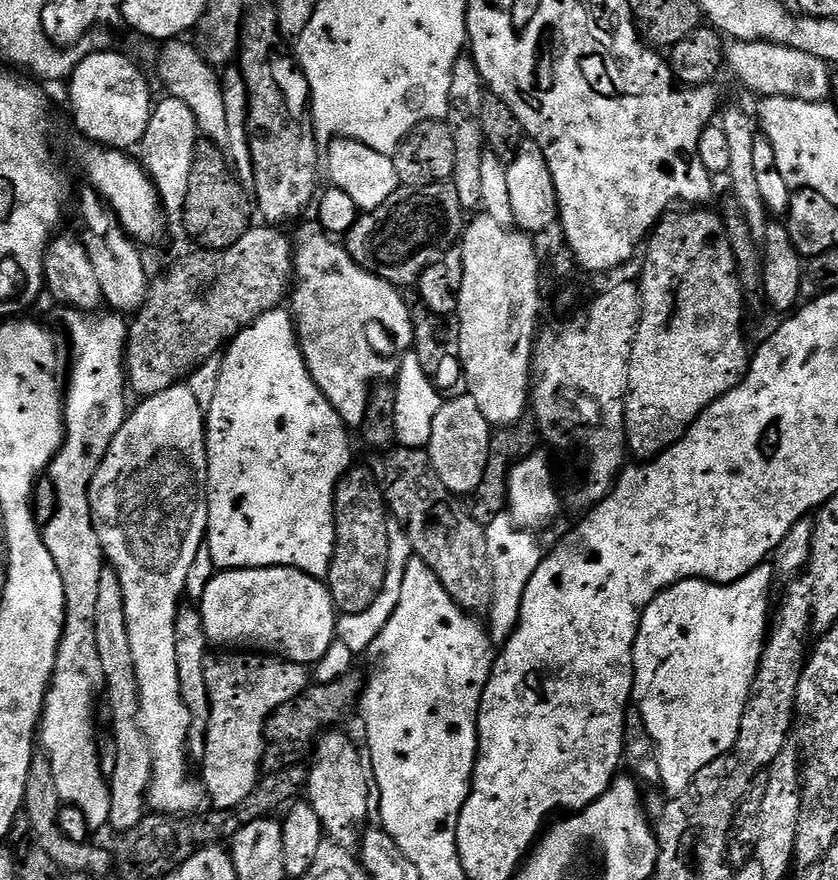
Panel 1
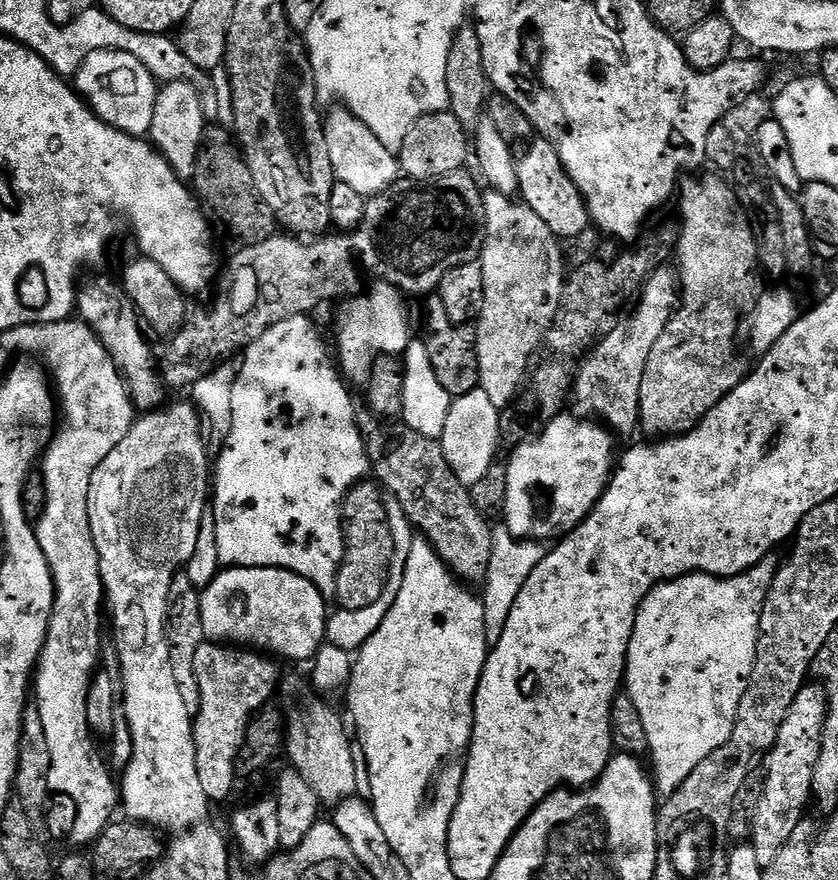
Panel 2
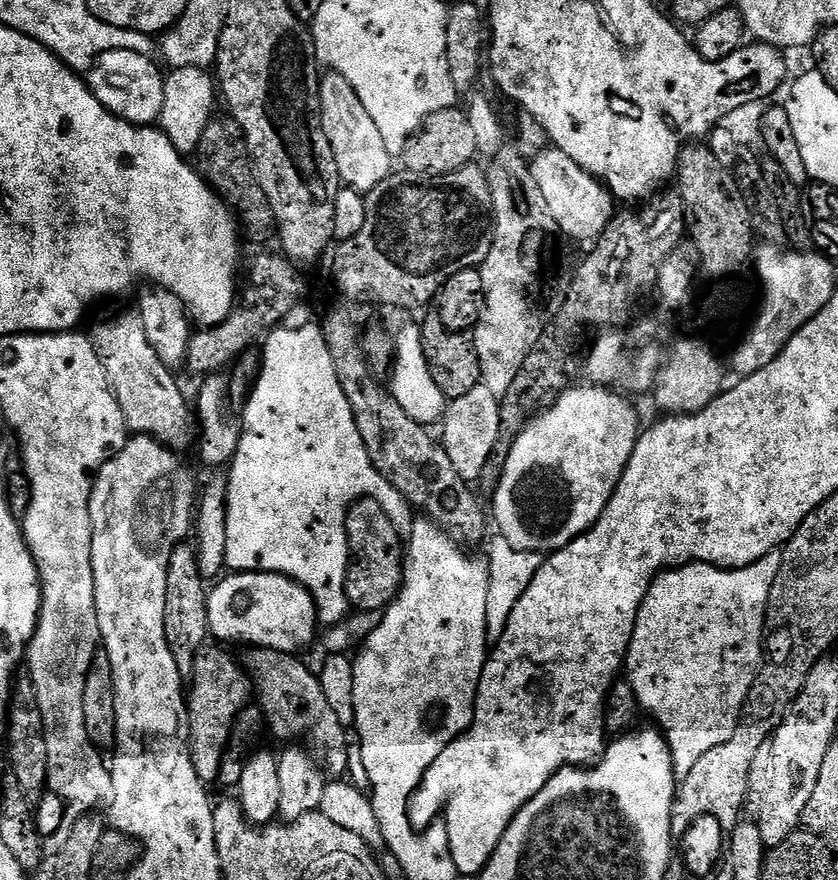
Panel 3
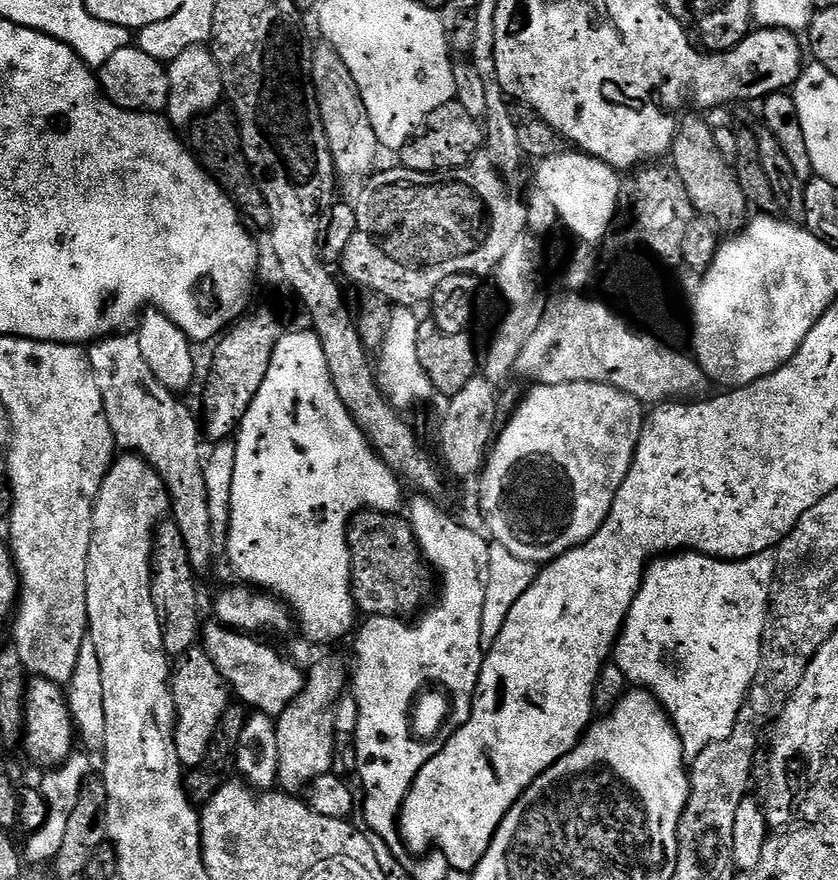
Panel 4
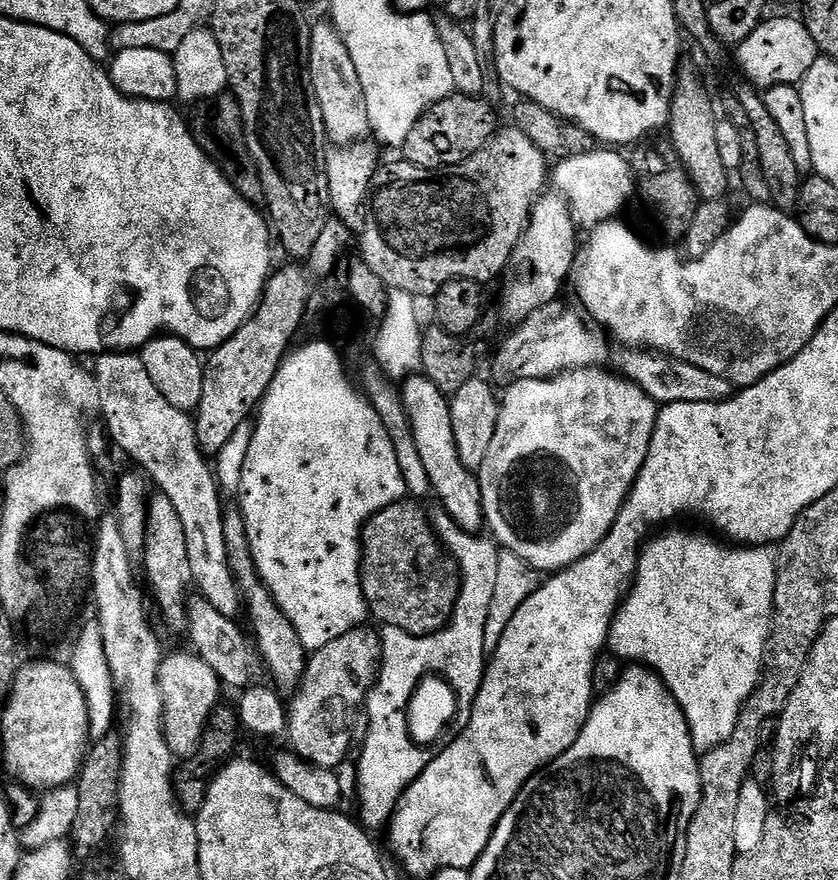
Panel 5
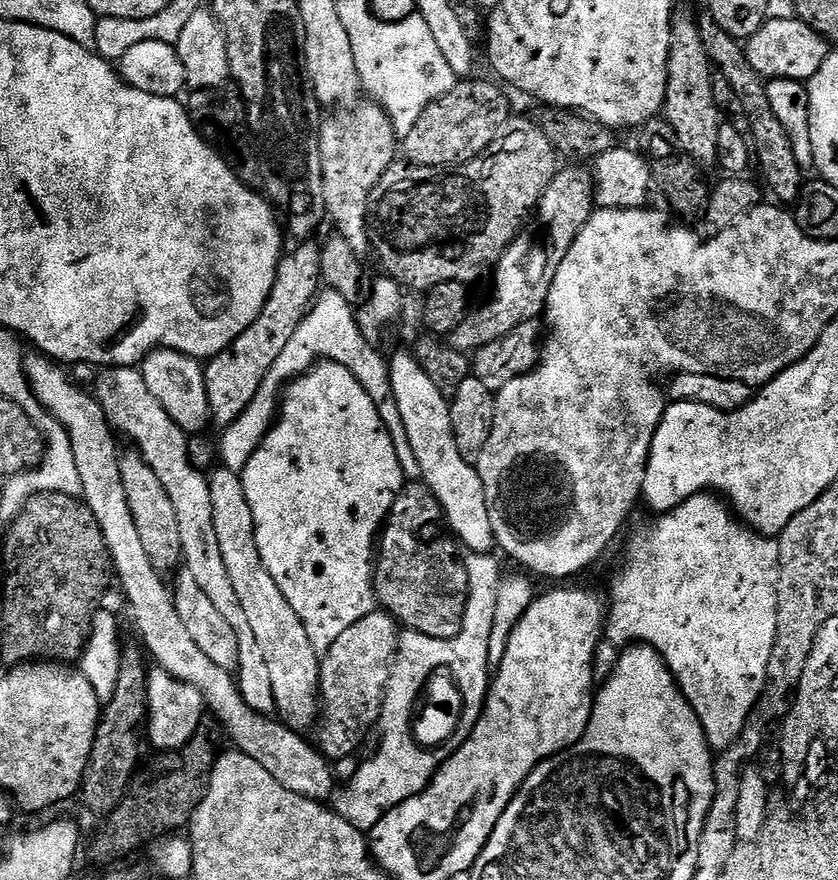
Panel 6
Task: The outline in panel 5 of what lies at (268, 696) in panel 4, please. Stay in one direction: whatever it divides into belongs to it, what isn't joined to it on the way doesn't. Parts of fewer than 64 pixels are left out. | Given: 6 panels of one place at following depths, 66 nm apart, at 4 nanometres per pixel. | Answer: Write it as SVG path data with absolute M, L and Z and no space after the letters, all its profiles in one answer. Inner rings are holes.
M192 598L188 601L188 630L187 639L192 639L191 647L196 655L214 670L221 685L228 684L235 690L243 690L255 685L262 676L262 659L256 651L255 643L250 639L249 633L244 632L236 625L237 621L231 616L222 614L210 606L210 602L203 598Z

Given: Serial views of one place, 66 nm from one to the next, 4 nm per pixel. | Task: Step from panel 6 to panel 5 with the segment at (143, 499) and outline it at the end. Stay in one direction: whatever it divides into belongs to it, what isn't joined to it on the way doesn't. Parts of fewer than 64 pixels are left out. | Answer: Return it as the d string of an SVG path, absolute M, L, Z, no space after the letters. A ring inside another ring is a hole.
M157 491L148 497L148 512L144 515L144 568L142 564L142 574L148 578L153 592L156 594L156 604L164 618L164 624L172 632L187 633L188 630L188 601L190 593L193 591L192 575L190 574L190 553L186 551L186 533L182 530L182 521L178 515L178 510L170 503L170 498L166 494Z

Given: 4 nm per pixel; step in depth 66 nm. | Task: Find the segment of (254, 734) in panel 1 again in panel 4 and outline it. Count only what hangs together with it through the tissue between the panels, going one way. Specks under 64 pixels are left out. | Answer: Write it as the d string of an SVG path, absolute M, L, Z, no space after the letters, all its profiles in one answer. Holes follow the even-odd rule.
M197 646L190 649L185 656L175 661L172 677L172 697L176 699L176 745L178 746L178 758L185 769L199 768L207 761L208 752L216 738L216 732L220 729L222 714L226 714L230 703L230 687L214 666L203 647Z

